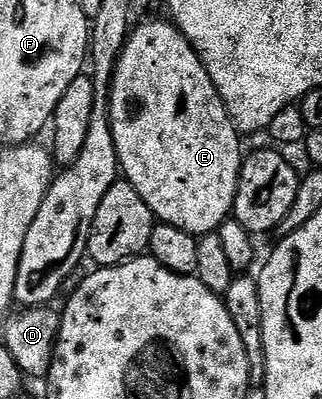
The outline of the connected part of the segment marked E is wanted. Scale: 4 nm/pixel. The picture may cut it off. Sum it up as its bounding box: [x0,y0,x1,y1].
[109,20,242,235]

